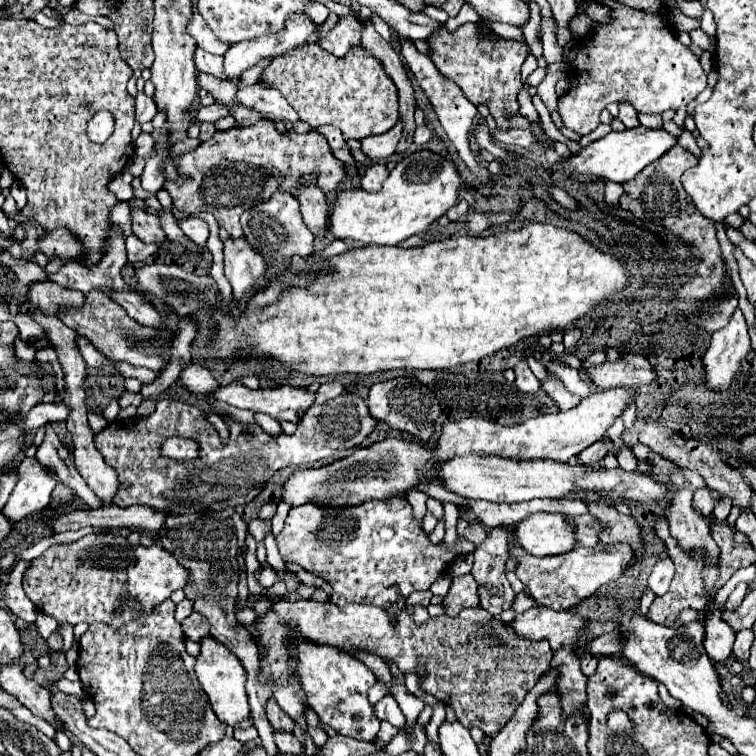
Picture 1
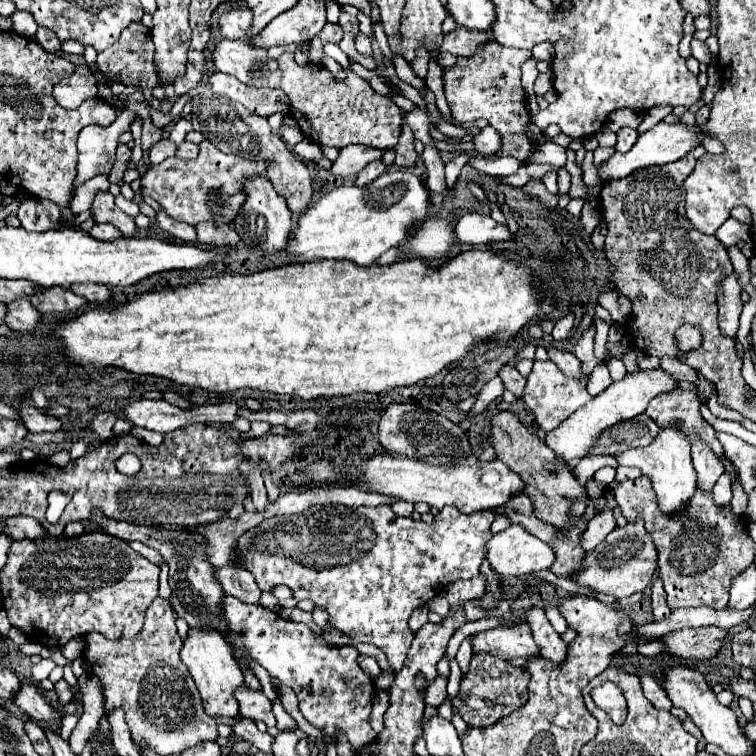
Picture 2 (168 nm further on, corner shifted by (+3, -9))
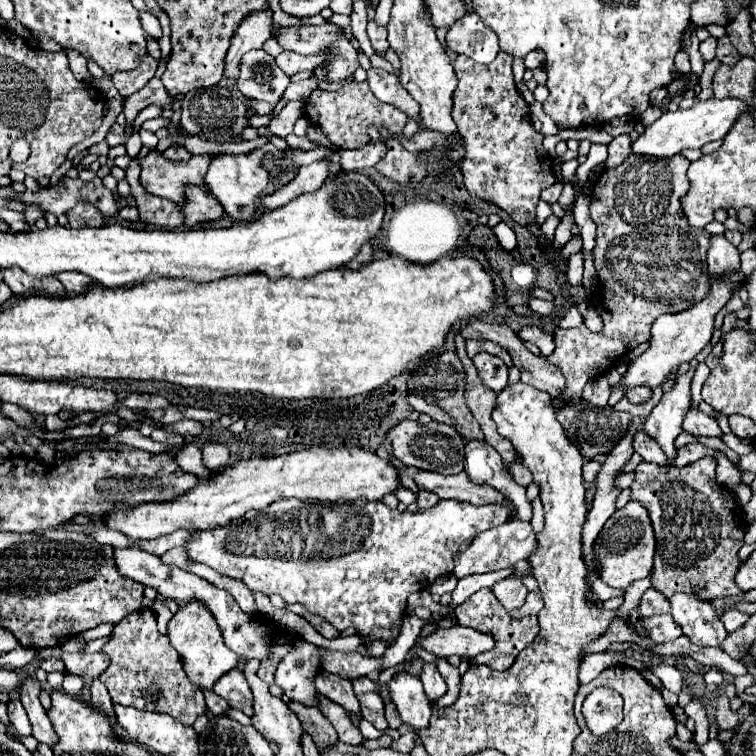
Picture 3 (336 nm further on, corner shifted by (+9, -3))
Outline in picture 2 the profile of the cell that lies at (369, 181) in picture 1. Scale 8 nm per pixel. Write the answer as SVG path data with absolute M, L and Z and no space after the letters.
M376 160L376 162L370 162L360 174L358 174L358 178L356 178L356 186L360 186L360 188L364 188L364 186L368 186L370 182L374 182L378 176L382 176L386 172L386 166L384 166L384 162L382 160Z

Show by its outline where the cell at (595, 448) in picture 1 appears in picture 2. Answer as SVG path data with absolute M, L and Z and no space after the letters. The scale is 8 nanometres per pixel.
M664 428L650 446L626 450L614 458L620 466L638 466L642 470L642 476L652 482L652 488L658 496L658 506L664 516L678 516L686 510L696 490L696 472L690 458L690 444L682 434L672 428Z

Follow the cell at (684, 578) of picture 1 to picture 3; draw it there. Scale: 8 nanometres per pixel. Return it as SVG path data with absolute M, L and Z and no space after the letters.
M710 456L700 458L698 462L692 462L684 468L664 468L658 464L642 462L636 468L636 478L632 484L632 500L638 500L646 506L654 532L656 532L656 556L654 556L654 568L652 568L652 580L654 588L662 592L664 596L670 596L670 592L686 592L692 594L690 588L694 584L706 584L706 588L698 594L702 600L710 598L726 598L726 596L742 596L744 590L738 588L734 582L734 576L740 568L738 550L744 546L744 522L742 522L742 508L734 500L732 492L726 486L720 486L716 482L716 460Z

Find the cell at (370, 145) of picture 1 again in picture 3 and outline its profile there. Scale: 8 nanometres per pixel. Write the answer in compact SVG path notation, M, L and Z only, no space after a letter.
M328 158L312 162L310 166L302 166L292 182L288 182L286 186L278 188L276 192L272 192L268 196L262 196L260 204L268 210L274 210L274 208L280 208L280 206L292 202L294 198L298 198L304 192L318 190L324 184L324 180L328 178L328 166L330 166Z

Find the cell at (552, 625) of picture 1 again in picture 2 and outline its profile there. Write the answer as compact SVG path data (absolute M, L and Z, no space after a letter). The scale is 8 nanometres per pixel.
M518 622L514 626L502 626L494 630L486 630L474 636L474 650L484 650L496 658L512 660L526 656L540 656L540 646L532 636L532 628L528 622Z

